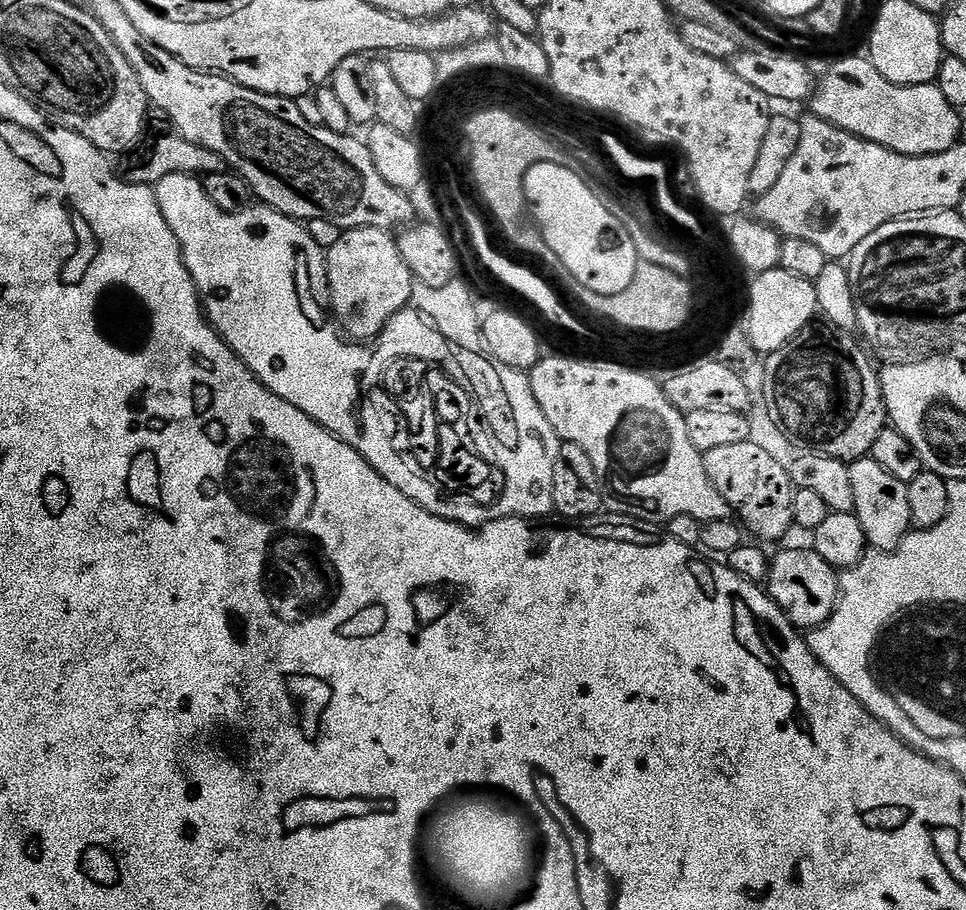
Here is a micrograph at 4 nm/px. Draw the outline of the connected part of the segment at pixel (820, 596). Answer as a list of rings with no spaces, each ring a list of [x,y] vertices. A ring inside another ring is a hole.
[[[811,547],[784,548],[771,557],[768,566],[766,591],[788,616],[788,621],[800,630],[811,630],[824,624],[836,608],[840,596],[840,578],[837,569],[826,562]]]

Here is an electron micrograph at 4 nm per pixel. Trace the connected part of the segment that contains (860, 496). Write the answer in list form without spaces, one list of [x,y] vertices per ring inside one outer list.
[[[871,458],[853,460],[848,464],[850,483],[854,485],[854,506],[858,522],[866,534],[869,545],[879,550],[883,544],[893,544],[896,548],[912,528],[910,518],[910,494],[908,485],[903,484],[890,470],[884,470]]]

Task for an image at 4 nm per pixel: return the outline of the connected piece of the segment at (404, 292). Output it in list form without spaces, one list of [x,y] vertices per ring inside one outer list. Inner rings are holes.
[[[349,228],[341,231],[326,255],[330,312],[334,320],[336,315],[335,323],[345,337],[356,342],[371,341],[412,296],[414,277],[410,266],[402,262],[402,254],[398,254],[396,236],[383,228]]]

